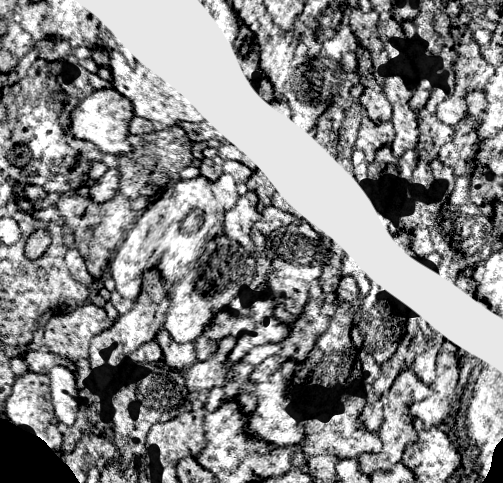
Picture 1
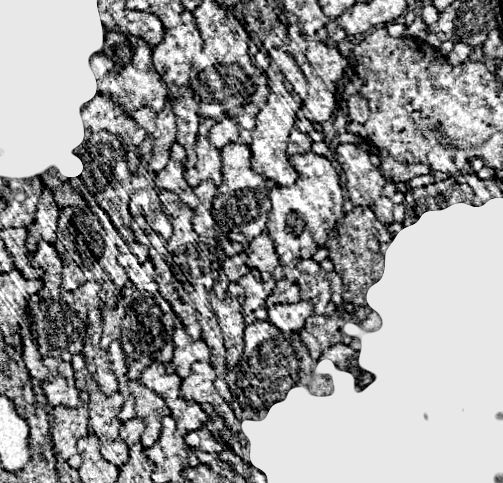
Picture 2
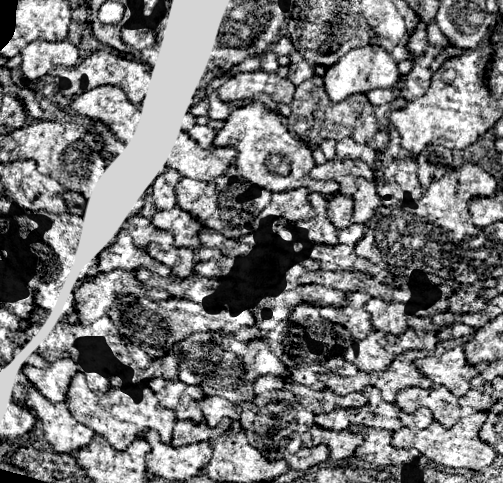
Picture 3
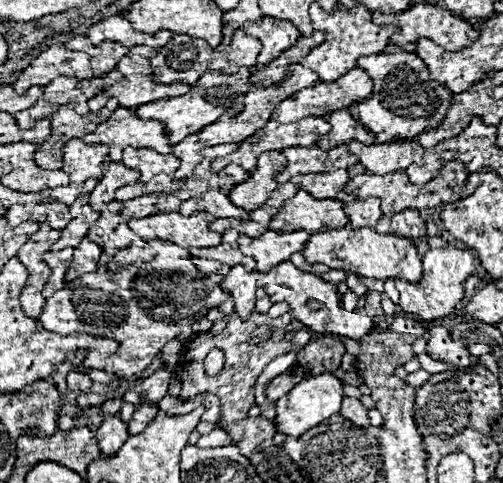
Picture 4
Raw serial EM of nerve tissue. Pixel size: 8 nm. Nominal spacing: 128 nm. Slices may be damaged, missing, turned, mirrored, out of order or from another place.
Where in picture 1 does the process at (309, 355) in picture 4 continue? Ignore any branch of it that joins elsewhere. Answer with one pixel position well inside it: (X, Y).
(99, 233)

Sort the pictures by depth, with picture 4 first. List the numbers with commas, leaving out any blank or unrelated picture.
4, 3, 2, 1

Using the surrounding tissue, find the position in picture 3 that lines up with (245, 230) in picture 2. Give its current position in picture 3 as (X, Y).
(258, 206)

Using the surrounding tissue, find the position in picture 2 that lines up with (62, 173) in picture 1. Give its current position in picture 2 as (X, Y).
(424, 203)

